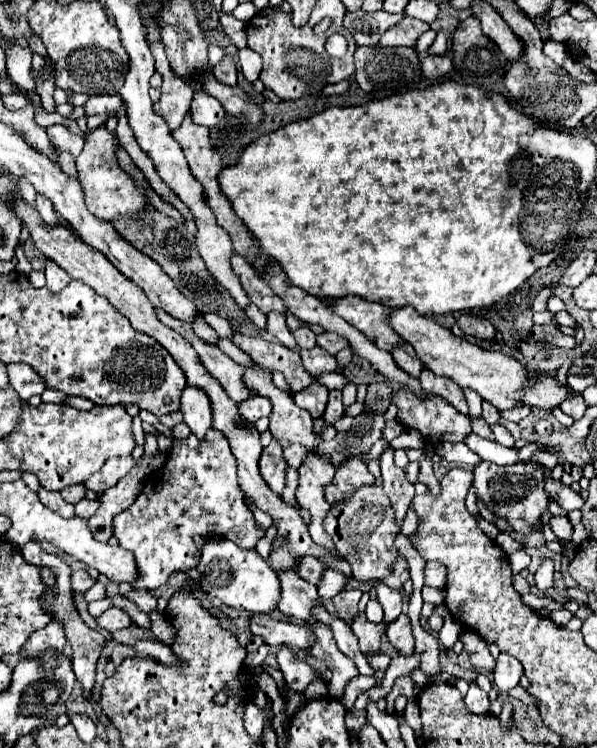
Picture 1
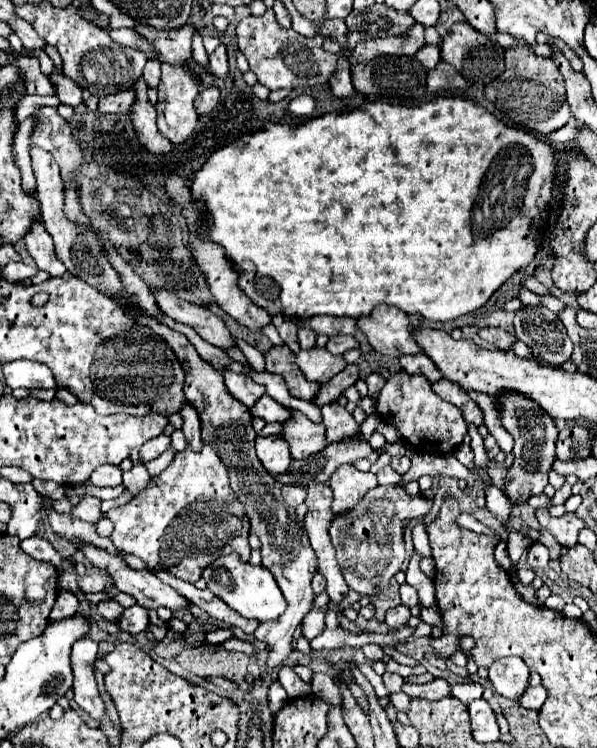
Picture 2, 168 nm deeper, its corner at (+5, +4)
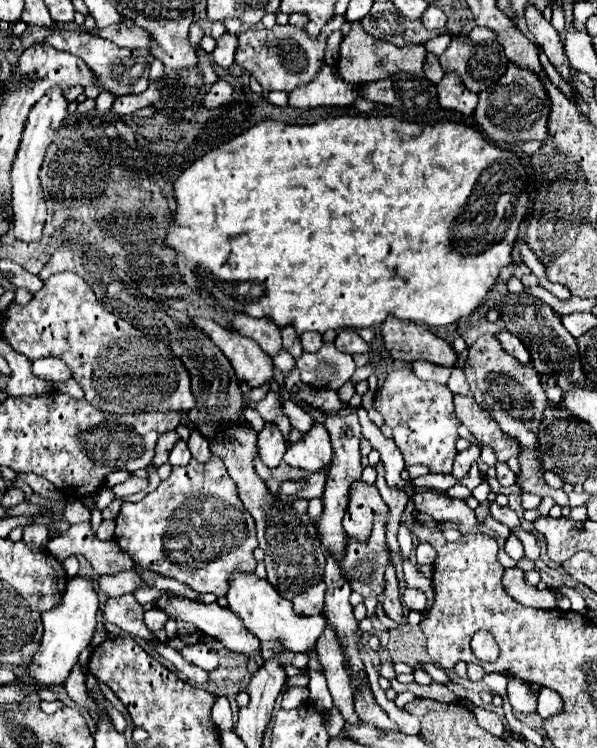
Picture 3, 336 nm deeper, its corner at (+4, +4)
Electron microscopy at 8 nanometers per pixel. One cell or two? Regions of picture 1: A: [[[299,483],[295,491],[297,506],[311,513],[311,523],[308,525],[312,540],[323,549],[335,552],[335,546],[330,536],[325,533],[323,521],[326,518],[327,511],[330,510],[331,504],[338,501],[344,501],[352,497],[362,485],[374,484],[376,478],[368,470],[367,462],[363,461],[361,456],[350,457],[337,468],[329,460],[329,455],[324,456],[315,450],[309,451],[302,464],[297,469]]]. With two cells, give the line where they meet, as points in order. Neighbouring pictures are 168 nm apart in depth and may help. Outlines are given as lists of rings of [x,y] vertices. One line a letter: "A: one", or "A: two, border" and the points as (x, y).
A: two, border (337, 468), (332, 479), (324, 487), (325, 499), (330, 504)

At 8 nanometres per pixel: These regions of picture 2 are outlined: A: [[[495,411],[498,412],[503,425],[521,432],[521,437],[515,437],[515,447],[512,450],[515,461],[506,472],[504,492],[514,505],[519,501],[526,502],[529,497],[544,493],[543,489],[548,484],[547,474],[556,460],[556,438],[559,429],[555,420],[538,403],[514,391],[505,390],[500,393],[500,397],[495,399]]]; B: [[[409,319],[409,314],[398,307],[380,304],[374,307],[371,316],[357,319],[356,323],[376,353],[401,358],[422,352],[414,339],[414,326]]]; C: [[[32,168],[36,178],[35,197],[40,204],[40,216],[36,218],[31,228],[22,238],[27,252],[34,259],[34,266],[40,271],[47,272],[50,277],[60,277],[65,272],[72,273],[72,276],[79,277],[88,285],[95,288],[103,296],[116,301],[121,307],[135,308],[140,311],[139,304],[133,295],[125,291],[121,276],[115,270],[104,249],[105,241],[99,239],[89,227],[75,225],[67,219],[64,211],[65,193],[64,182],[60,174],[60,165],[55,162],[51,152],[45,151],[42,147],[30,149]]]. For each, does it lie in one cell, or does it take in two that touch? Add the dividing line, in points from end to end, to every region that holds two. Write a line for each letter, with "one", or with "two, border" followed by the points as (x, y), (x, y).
A: one
B: one
C: two, border (38, 217), (42, 220), (43, 226), (53, 242), (56, 259), (66, 271)

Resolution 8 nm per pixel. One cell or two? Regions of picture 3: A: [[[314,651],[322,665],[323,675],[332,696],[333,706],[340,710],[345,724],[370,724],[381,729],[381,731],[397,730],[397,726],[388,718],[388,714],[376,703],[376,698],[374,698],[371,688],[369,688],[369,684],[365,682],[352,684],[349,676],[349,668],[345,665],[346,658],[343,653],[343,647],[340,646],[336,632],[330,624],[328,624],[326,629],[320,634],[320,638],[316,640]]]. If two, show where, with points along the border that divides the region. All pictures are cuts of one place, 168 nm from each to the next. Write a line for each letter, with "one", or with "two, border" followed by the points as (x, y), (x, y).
A: two, border (354, 685), (352, 698), (354, 709), (356, 715), (363, 723)

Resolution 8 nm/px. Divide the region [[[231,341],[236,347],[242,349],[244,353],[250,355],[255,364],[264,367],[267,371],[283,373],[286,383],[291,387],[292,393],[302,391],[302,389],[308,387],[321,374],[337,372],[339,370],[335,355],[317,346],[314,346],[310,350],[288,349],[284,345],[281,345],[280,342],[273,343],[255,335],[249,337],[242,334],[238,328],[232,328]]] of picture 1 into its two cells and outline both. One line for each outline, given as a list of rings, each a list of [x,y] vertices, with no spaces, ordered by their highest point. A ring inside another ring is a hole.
[[[232,328],[231,341],[250,355],[255,364],[267,371],[283,373],[292,393],[302,391],[314,380],[301,364],[301,355],[297,348],[288,349],[280,342],[273,343],[255,335],[249,337],[242,334],[238,328]]]
[[[314,346],[310,350],[299,350],[301,355],[301,364],[304,369],[312,375],[313,379],[327,372],[337,372],[337,361],[335,355],[328,351]]]

